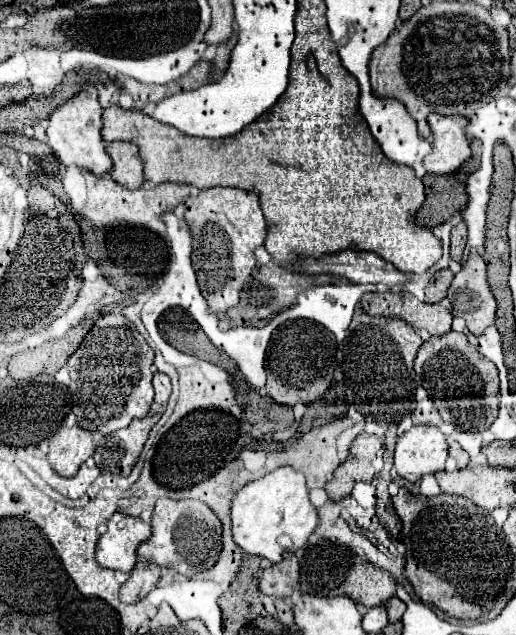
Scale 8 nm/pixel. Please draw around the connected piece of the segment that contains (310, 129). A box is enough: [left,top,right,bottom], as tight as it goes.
[102,27,442,273]

